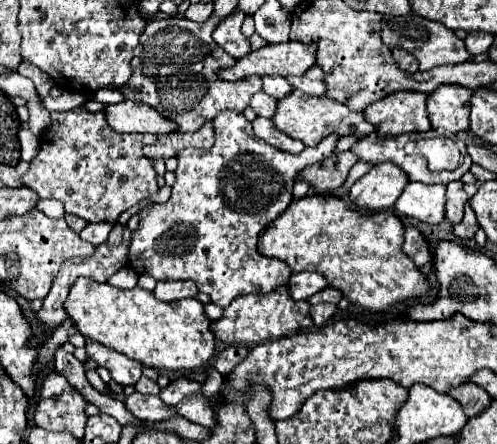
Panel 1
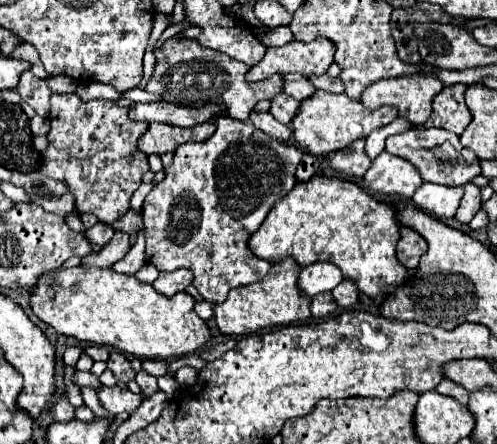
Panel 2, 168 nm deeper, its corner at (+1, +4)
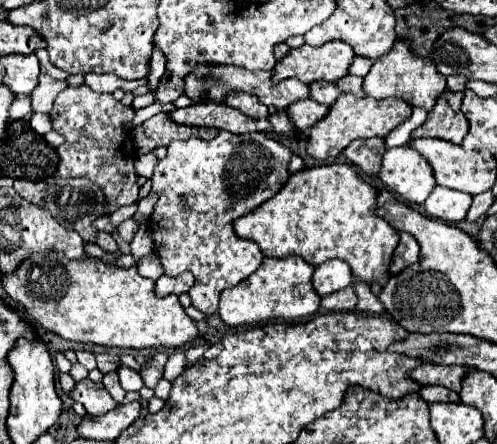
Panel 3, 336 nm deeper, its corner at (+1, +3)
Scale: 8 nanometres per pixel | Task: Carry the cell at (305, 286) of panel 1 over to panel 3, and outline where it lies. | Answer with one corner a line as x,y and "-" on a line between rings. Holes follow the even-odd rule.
328,260
324,264
320,264
312,276
312,284
314,290
320,296
332,294
336,290
346,288
352,282
352,270
344,260

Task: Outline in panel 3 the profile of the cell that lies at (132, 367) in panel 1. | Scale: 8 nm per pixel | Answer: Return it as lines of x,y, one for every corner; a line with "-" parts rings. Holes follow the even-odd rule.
120,366
120,368
118,368
118,376
120,376
120,384
122,384
122,388
124,388
126,392
130,392
130,390
140,390
140,388
144,386
140,374
138,374
136,370
132,370
132,368

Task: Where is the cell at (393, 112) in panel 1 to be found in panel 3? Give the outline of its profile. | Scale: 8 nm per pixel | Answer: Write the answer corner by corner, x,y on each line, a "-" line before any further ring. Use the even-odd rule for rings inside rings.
396,40
392,50
388,54
380,56
374,62
372,70
364,76
364,92
366,92
366,96
372,96
376,100
396,96
396,98
406,100
414,108
418,106
418,108
424,108
424,110
434,108
438,96
444,90
446,90
446,76
442,76
438,72
436,64
430,58
426,58
426,56
422,58
422,56
412,54
410,44
404,44
404,40

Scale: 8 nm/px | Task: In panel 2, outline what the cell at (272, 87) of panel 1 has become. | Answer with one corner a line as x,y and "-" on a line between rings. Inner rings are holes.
286,73
282,75
282,91
286,95
290,95
296,101
308,99
310,95
314,95
314,85
308,81
308,77
300,75
300,73

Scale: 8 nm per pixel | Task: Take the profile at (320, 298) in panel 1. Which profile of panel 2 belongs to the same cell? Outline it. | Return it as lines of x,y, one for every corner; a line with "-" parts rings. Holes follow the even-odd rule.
342,281
338,287
332,289
332,297
340,307
350,307
358,301
358,291
356,285
350,281

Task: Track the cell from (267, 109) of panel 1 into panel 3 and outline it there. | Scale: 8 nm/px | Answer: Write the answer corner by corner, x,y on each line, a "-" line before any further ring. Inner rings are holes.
308,98
308,100
292,104
292,108
288,108
288,114
292,116
292,122
300,130
310,130
316,122
320,122
328,114
328,106
318,104
316,100

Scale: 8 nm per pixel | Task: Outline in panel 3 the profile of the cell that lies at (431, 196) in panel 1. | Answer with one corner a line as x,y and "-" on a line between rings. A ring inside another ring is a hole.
436,186
434,192
428,196
428,200
424,202
424,210
430,218
438,218
444,222
460,222
466,218
470,204
472,194

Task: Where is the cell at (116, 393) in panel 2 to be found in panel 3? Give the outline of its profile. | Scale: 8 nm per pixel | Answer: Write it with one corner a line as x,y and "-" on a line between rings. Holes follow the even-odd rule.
90,378
76,382
74,390
68,394
74,402
80,402
90,416
102,416
104,412
110,412
118,404
104,392
102,384
94,384

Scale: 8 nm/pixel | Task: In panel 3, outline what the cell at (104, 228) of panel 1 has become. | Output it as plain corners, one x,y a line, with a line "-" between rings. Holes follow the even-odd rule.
100,232
100,234
98,234
96,244
98,244
98,246
104,250
104,252
116,252
116,250
118,250
116,240
114,240
110,234
106,234
106,232

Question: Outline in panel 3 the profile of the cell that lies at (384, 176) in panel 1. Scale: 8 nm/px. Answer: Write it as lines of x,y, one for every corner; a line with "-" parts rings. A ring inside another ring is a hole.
408,144
386,150
378,178
392,192
398,192
404,200
414,204
424,204
428,194
436,188
430,162

